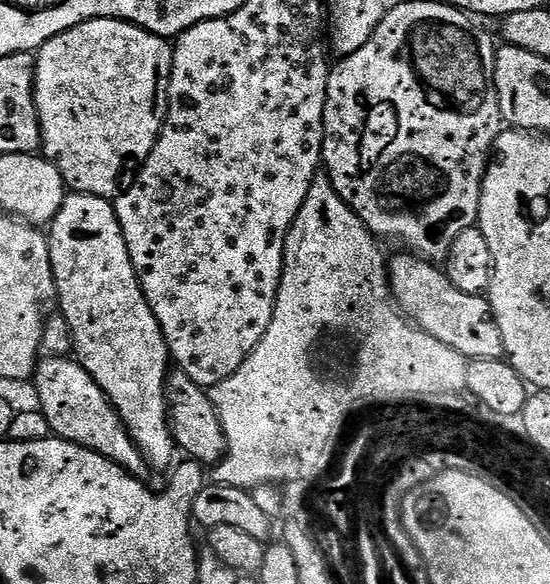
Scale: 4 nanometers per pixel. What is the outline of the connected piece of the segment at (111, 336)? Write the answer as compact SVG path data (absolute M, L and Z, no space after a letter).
M70 192L56 218L48 226L48 239L54 281L58 287L56 304L62 307L59 308L60 314L68 322L74 343L73 355L82 368L88 370L96 386L100 386L102 393L110 399L111 406L122 419L122 425L134 439L134 445L145 456L147 465L151 469L169 469L175 463L176 453L166 403L166 378L172 368L170 347L166 345L160 322L156 322L154 312L148 306L136 278L136 270L132 266L132 258L128 254L113 203L92 194Z

